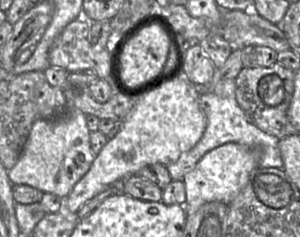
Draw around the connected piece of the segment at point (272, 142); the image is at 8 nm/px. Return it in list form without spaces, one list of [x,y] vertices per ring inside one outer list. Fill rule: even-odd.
[[[228,79],[219,83],[213,90],[200,88],[200,107],[207,118],[206,129],[197,144],[184,152],[177,161],[167,165],[172,180],[183,180],[186,173],[191,171],[197,162],[210,150],[223,144],[233,142],[259,150],[259,168],[283,168],[283,159],[279,150],[279,139],[265,133],[257,126],[247,121],[242,108],[236,99],[236,83]]]

